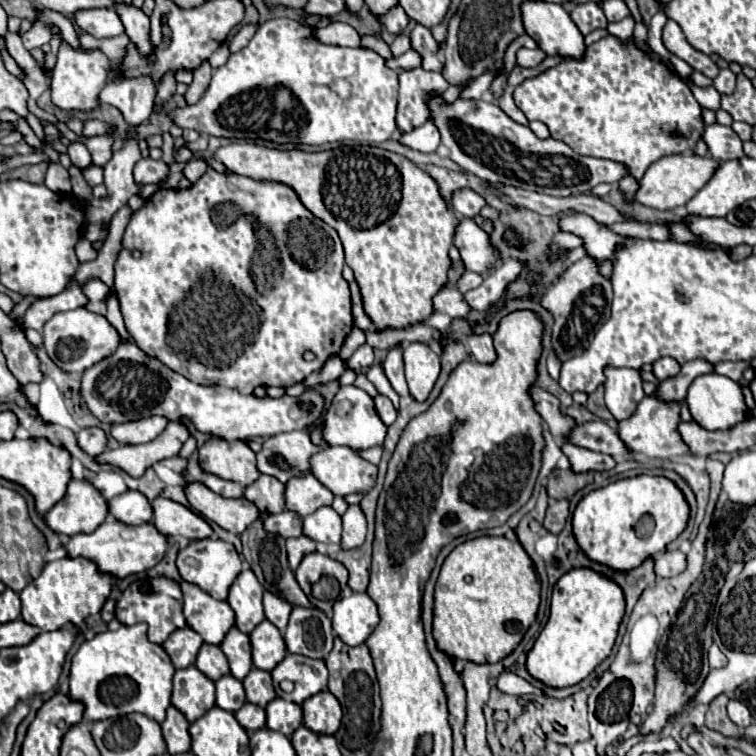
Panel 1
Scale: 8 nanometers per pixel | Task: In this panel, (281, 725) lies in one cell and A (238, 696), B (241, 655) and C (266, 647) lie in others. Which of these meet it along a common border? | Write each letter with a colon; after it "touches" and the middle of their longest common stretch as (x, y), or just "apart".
A: apart
B: apart
C: apart

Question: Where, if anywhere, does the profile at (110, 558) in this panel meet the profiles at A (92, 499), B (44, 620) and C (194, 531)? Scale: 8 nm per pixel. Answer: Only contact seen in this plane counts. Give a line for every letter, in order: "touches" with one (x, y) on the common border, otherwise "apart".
A: touches (86, 532)
B: touches (96, 565)
C: touches (160, 531)

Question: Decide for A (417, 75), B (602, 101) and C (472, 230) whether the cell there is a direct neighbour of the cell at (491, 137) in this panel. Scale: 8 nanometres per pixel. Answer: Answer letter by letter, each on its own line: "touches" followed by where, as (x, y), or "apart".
A: touches (429, 103)
B: touches (590, 155)
C: apart

